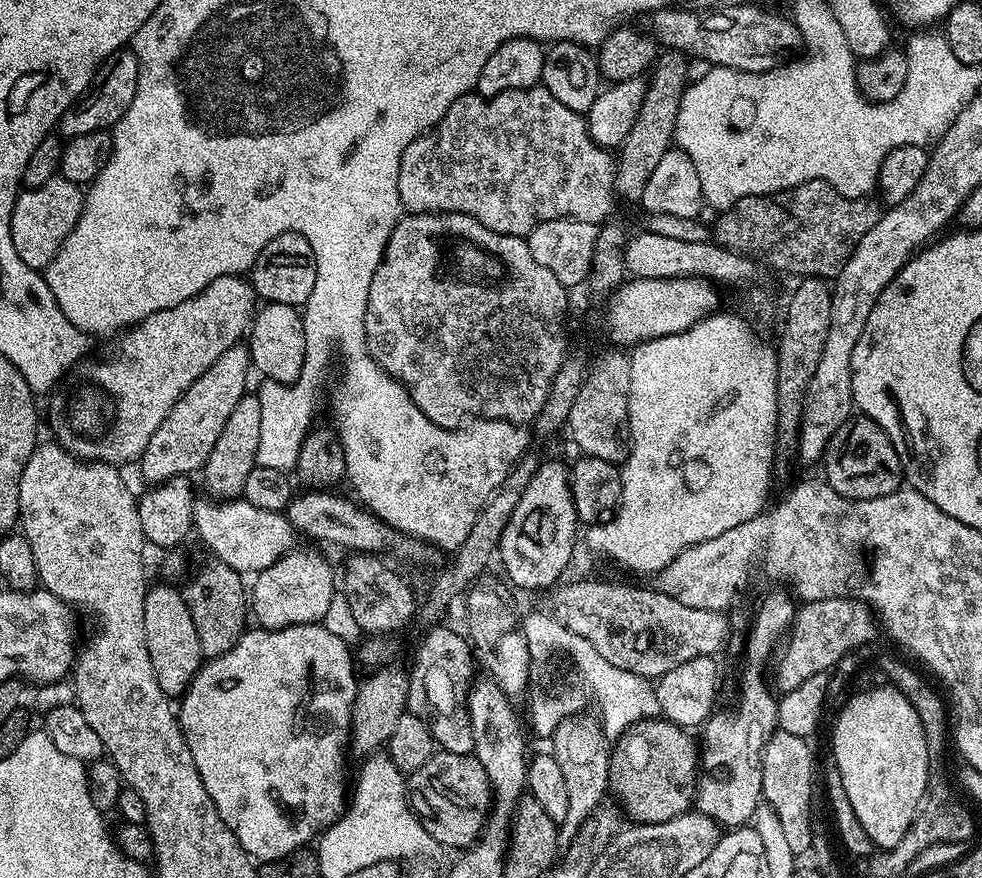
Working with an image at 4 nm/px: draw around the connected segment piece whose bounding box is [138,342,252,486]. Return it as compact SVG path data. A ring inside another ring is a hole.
M241 342L230 346L202 378L198 378L174 402L170 414L154 430L150 442L146 442L146 450L140 455L138 467L140 472L155 486L175 476L188 476L192 472L199 473L210 458L210 450L214 450L214 442L218 442L218 434L222 434L222 426L226 426L226 418L230 418L234 406L246 395L244 388L248 384L248 372L252 368L252 356L248 353L247 343Z

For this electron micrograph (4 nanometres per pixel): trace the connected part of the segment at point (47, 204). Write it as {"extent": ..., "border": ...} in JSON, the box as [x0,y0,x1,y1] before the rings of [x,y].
{"extent":[10,174,84,270],"border":[[[59,174],[50,178],[50,182],[42,182],[42,186],[21,191],[10,218],[10,238],[14,238],[14,250],[18,250],[18,258],[22,258],[26,266],[34,270],[47,269],[62,242],[66,242],[70,230],[74,230],[84,209],[84,197],[81,185]]]}

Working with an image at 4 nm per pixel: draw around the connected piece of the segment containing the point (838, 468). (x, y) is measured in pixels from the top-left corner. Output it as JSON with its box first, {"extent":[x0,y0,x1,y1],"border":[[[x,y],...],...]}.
{"extent":[822,414,904,500],"border":[[[863,414],[853,415],[851,420],[838,426],[824,451],[823,468],[822,476],[828,485],[851,500],[882,498],[901,487],[904,474],[898,450],[894,450],[894,442],[890,442],[886,430]]]}

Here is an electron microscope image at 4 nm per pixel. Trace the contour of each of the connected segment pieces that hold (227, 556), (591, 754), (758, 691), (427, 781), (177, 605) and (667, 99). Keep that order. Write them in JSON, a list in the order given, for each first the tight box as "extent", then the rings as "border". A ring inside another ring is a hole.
[{"extent":[192,498,298,574],"border":[[[243,498],[223,502],[197,499],[192,523],[195,535],[200,535],[201,542],[212,551],[209,553],[241,574],[255,574],[274,566],[298,544],[297,530],[284,512],[258,510]]]},{"extent":[550,714,611,849],"border":[[[582,714],[577,718],[561,720],[550,738],[550,750],[561,767],[562,778],[566,783],[567,814],[559,821],[556,842],[564,849],[578,836],[586,822],[591,821],[598,804],[607,797],[609,785],[609,762],[611,760],[608,738],[597,717]],[[608,743],[608,745],[606,744]]]},{"extent":[695,591,797,830],"border":[[[791,591],[772,592],[760,604],[756,617],[752,620],[752,633],[748,636],[748,645],[744,648],[744,656],[748,659],[748,665],[740,676],[740,701],[733,712],[713,711],[712,715],[704,721],[702,733],[698,740],[700,749],[700,779],[696,782],[695,807],[703,816],[709,816],[717,825],[728,830],[735,830],[747,825],[755,817],[756,808],[762,802],[764,791],[762,790],[762,758],[764,747],[773,732],[778,728],[778,696],[773,685],[764,681],[764,667],[777,655],[782,641],[788,635],[788,629],[792,627],[792,619],[796,617],[797,601]]]},{"extent":[406,750,492,850],"border":[[[443,750],[433,752],[426,766],[407,777],[406,791],[413,812],[424,821],[425,830],[437,845],[467,850],[484,831],[492,806],[492,783],[475,754],[450,754]]]},{"extent":[144,584,202,698],"border":[[[156,584],[145,591],[144,629],[146,650],[150,650],[150,662],[154,662],[154,678],[158,678],[158,686],[162,686],[164,695],[169,698],[183,697],[202,667],[202,657],[198,630],[194,626],[194,618],[190,618],[184,593],[179,587],[170,588],[166,584]]]},{"extent":[615,50,690,204],"border":[[[668,50],[657,57],[651,69],[642,109],[635,119],[634,126],[631,127],[630,134],[621,144],[616,158],[615,190],[617,197],[623,201],[626,199],[634,204],[640,200],[650,175],[662,160],[663,154],[673,145],[678,106],[690,82],[688,61],[683,53]]]}]

